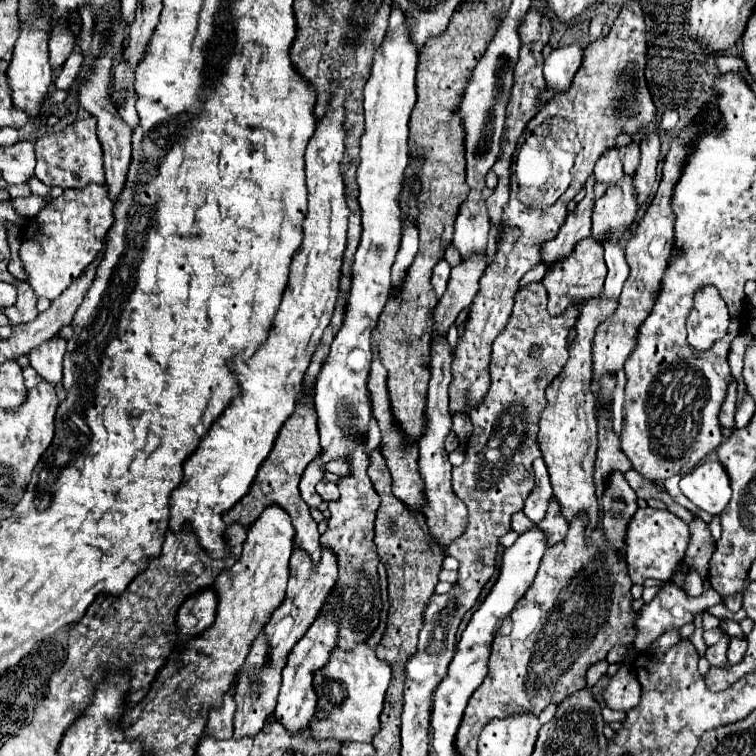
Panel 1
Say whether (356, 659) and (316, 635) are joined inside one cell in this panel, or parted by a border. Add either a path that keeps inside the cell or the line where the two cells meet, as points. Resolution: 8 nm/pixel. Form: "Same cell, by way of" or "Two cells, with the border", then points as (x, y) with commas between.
Two cells, with the border (317, 706), (317, 695), (314, 691), (313, 684), (314, 677), (320, 669), (323, 669), (323, 666), (327, 665), (331, 652), (336, 648)

